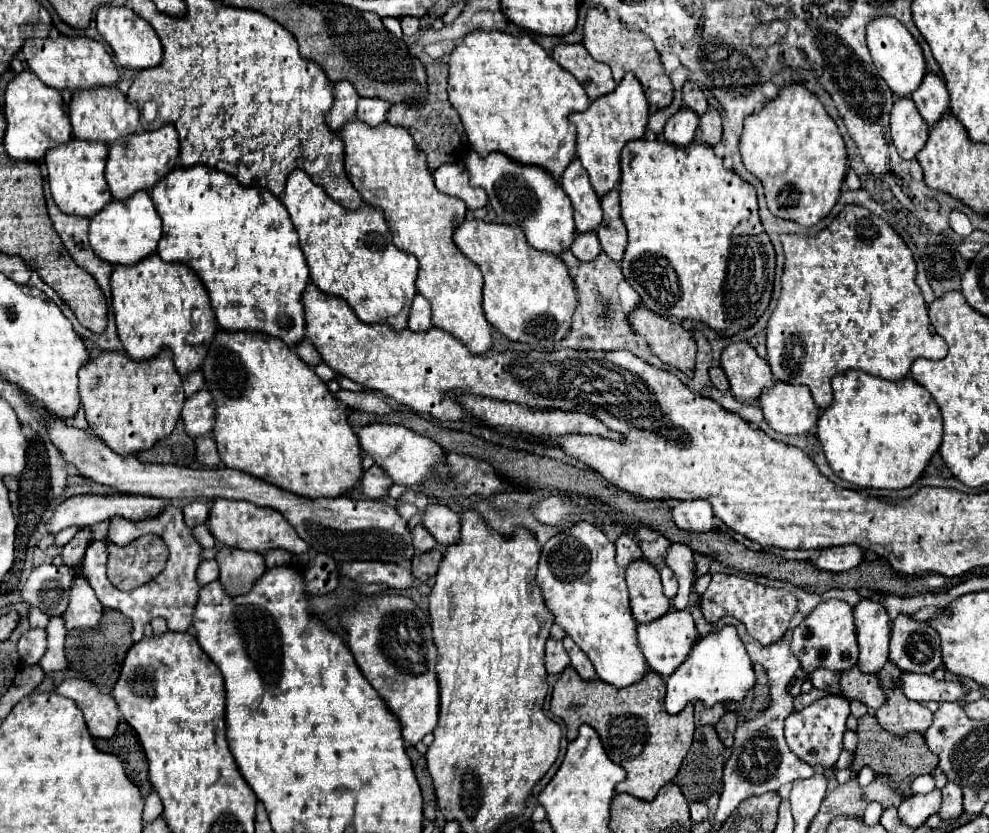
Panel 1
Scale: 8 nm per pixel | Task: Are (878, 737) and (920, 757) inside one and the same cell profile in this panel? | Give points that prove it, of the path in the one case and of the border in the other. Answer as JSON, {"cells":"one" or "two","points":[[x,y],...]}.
{"cells":"one","points":[[899,750]]}

